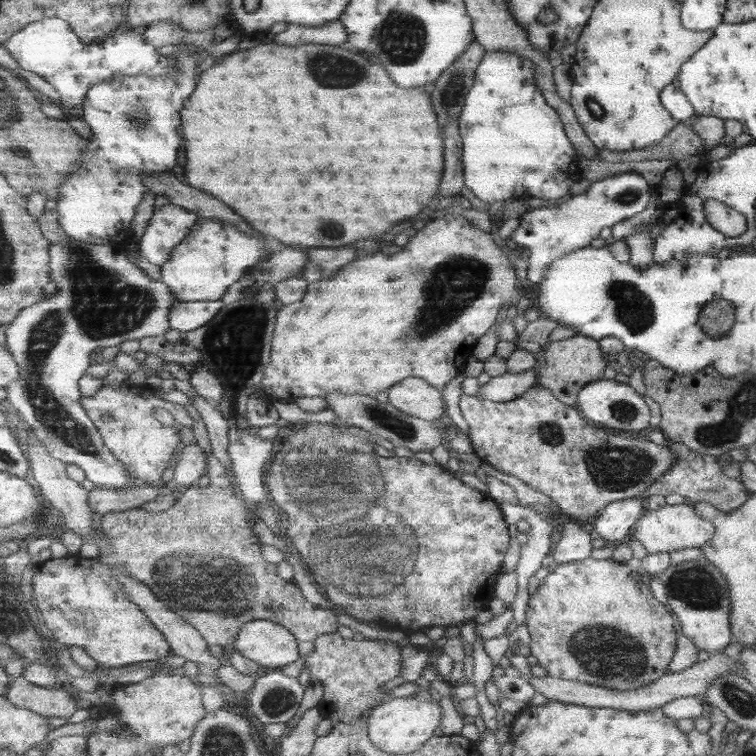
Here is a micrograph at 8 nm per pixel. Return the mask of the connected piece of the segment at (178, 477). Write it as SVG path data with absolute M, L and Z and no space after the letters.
M192 442L181 452L175 470L174 483L184 490L191 488L191 485L196 482L200 483L202 476L209 473L209 458L198 444Z

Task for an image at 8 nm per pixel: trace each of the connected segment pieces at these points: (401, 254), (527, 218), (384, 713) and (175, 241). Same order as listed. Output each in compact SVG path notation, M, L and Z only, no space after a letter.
M438 212L432 224L428 224L428 228L420 230L418 236L410 239L409 243L401 249L390 248L388 254L378 252L378 254L370 254L367 257L362 256L359 260L350 262L337 274L333 279L324 279L318 282L310 283L310 290L307 292L306 298L300 302L291 305L280 305L278 325L274 339L272 339L272 360L266 369L266 376L261 385L263 393L272 396L274 399L293 401L304 396L321 396L326 397L332 392L342 392L342 394L366 394L372 398L376 398L380 392L389 391L394 385L406 380L408 377L425 378L432 386L441 391L462 374L466 368L468 357L473 354L477 342L486 334L486 331L496 322L498 318L498 308L502 304L508 306L518 304L518 290L516 290L516 278L514 278L514 262L508 264L508 256L504 256L500 252L500 248L490 240L488 234L484 234L470 220L463 215Z
M626 171L590 184L583 194L572 196L554 208L529 209L522 215L518 228L508 238L510 247L525 248L528 261L527 281L542 283L544 273L552 261L576 250L587 247L597 239L604 228L644 211L648 207L652 186L637 172Z
M414 696L393 698L380 703L372 712L367 726L372 740L380 750L392 752L392 754L414 754L421 751L436 734L443 719L443 706L437 701L424 702L424 700L416 700Z
M174 203L156 207L140 240L143 257L152 264L164 266L172 258L176 246L191 238L201 217L196 211Z

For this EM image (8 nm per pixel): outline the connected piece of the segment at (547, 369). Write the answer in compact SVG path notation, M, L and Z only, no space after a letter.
M580 333L564 340L552 341L545 350L542 368L536 369L536 386L550 390L562 404L576 407L582 387L589 382L602 379L607 365L598 341L593 338Z

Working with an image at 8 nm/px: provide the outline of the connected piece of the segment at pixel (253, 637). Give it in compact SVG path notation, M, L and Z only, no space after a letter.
M273 620L247 622L235 641L238 650L271 670L300 660L299 639L283 624Z

